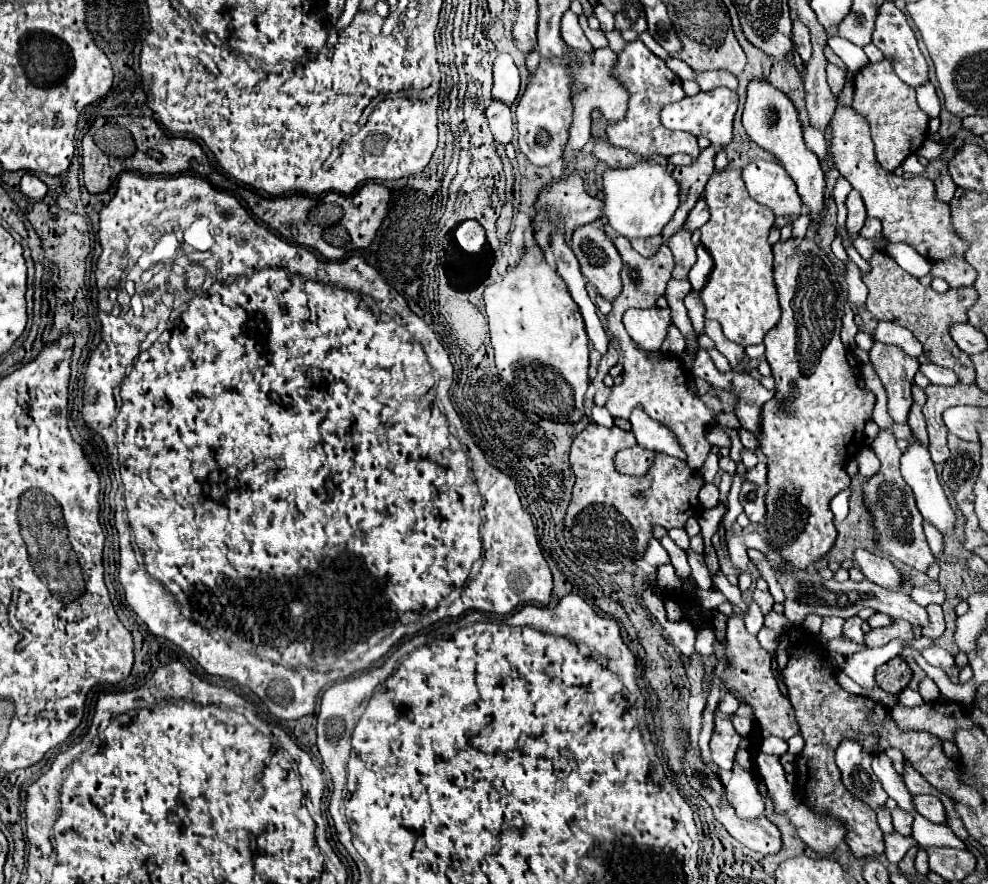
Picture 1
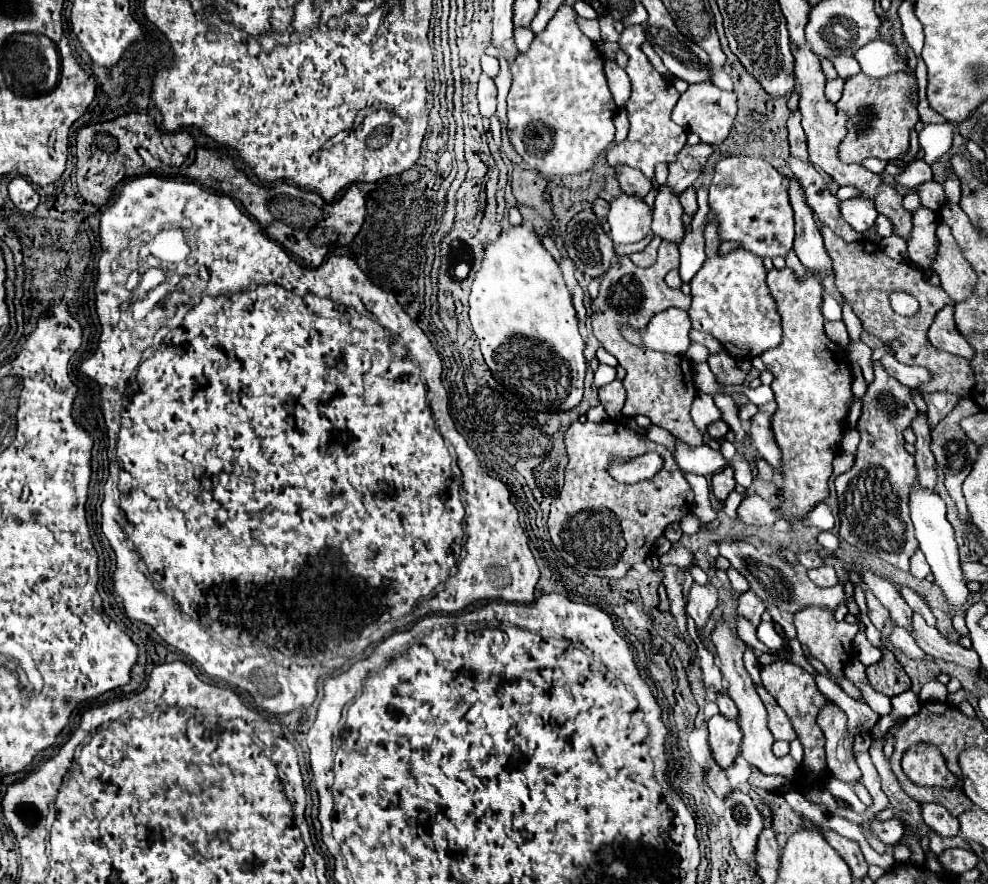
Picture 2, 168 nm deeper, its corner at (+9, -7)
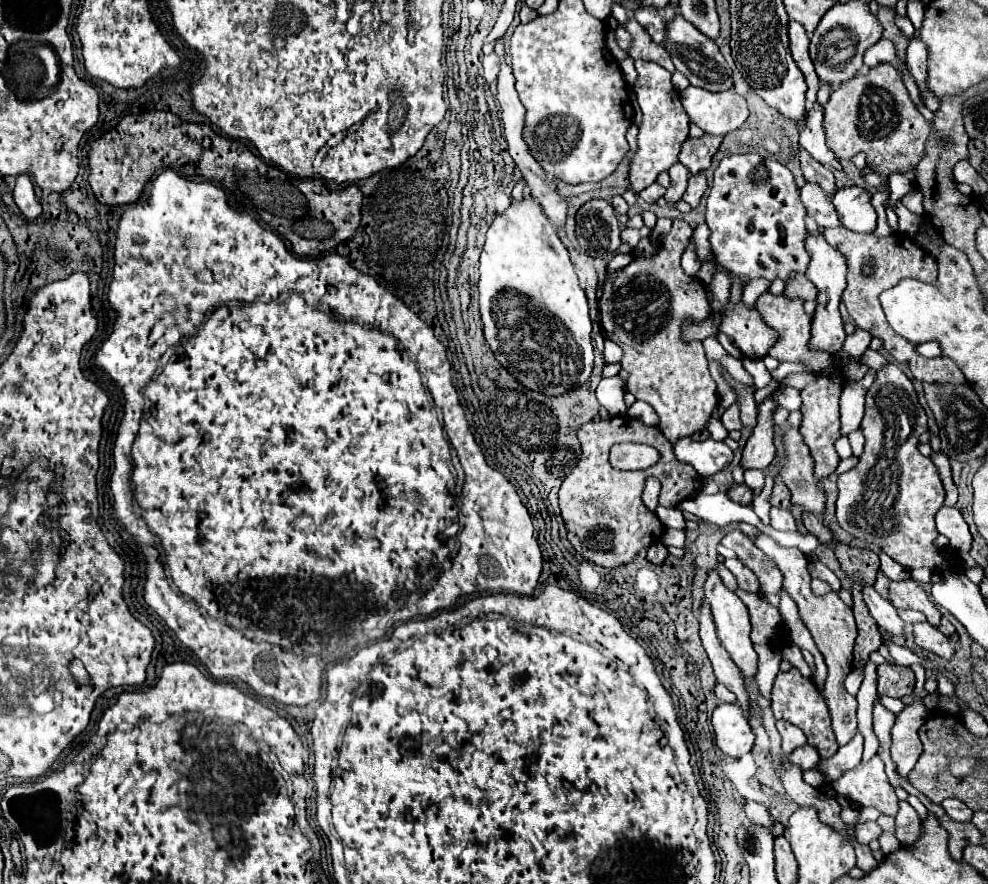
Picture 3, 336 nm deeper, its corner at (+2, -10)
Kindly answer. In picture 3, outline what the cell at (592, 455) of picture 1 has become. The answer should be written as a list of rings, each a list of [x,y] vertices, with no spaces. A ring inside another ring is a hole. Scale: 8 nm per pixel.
[[[630,416],[588,422],[578,432],[578,440],[582,444],[582,458],[560,486],[560,508],[568,528],[568,540],[582,558],[604,568],[618,568],[620,564],[630,562],[640,552],[640,548],[648,548],[662,536],[656,514],[650,512],[642,502],[646,478],[656,476],[660,480],[660,504],[666,508],[674,508],[682,500],[694,496],[702,488],[702,478],[690,464],[674,458],[672,444],[658,428],[646,426]],[[620,442],[640,442],[654,446],[660,454],[660,460],[646,470],[616,470],[610,466],[608,454],[610,448]]]

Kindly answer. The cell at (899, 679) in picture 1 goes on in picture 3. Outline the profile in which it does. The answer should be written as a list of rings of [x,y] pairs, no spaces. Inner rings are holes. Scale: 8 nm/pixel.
[[[884,662],[878,666],[878,694],[880,696],[892,696],[902,698],[908,694],[914,694],[914,672],[904,666],[896,666],[890,662]]]

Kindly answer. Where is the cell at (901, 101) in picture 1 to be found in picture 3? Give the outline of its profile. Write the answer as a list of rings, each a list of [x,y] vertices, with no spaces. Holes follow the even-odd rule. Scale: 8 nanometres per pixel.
[[[884,62],[870,68],[864,76],[854,76],[832,92],[830,100],[824,104],[824,132],[826,144],[836,158],[850,160],[854,154],[866,152],[868,168],[888,178],[894,172],[906,172],[918,166],[924,158],[926,140],[934,132],[934,126],[910,100],[896,68]]]

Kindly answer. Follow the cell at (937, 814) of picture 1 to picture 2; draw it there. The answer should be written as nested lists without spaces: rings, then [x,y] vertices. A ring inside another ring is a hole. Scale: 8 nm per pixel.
[[[921,803],[921,817],[925,825],[939,837],[953,837],[959,833],[959,821],[949,811],[935,803]]]

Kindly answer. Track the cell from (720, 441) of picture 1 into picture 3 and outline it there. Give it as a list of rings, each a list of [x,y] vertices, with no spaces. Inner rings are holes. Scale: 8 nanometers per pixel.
[[[734,402],[732,406],[728,406],[726,410],[724,410],[724,414],[722,414],[722,424],[724,424],[724,428],[728,430],[728,432],[732,432],[732,430],[742,430],[742,422],[740,422],[740,412],[738,412],[738,402]]]

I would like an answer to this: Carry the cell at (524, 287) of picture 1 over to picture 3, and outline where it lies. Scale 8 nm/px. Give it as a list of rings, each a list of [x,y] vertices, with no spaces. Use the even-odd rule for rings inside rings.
[[[522,198],[518,202],[512,202],[502,214],[494,214],[494,220],[488,228],[488,234],[486,234],[486,244],[484,244],[484,250],[480,254],[480,282],[478,282],[478,288],[480,288],[480,314],[482,314],[482,322],[484,322],[484,336],[486,336],[486,342],[490,344],[494,356],[498,358],[498,362],[510,372],[514,374],[514,378],[532,388],[532,390],[542,390],[542,394],[564,394],[566,390],[574,388],[574,386],[580,386],[582,382],[586,382],[586,378],[590,376],[590,370],[592,370],[592,340],[590,340],[590,332],[592,332],[592,322],[590,322],[590,316],[588,316],[588,298],[586,298],[586,292],[580,288],[580,282],[578,282],[578,276],[574,272],[574,266],[570,262],[570,254],[566,250],[566,246],[562,244],[562,240],[558,238],[558,228],[550,222],[550,218],[544,214],[542,206],[538,204],[536,198]]]

